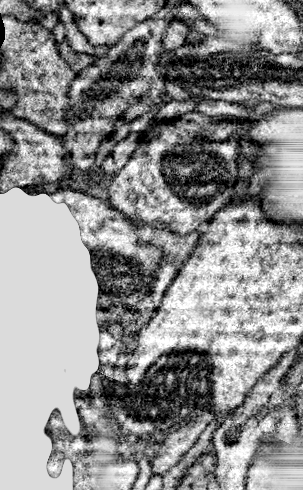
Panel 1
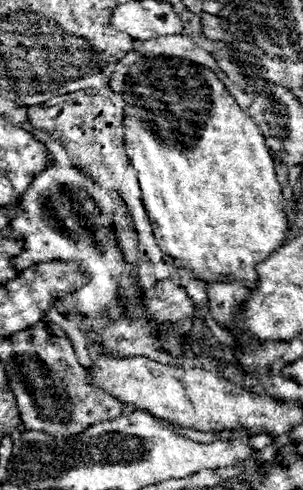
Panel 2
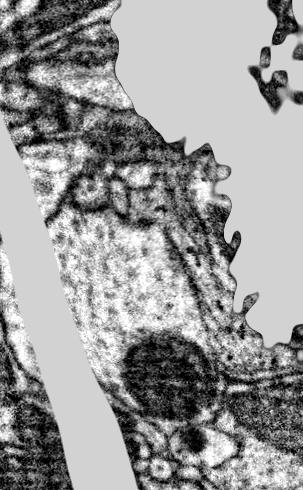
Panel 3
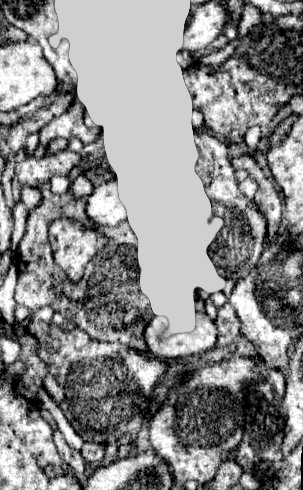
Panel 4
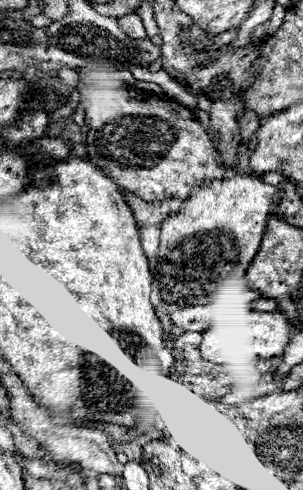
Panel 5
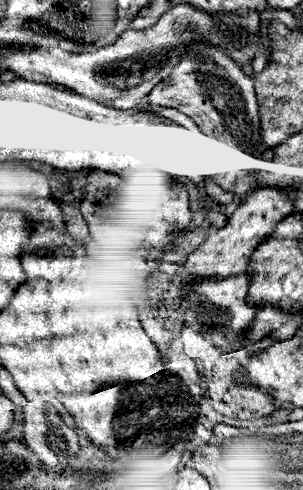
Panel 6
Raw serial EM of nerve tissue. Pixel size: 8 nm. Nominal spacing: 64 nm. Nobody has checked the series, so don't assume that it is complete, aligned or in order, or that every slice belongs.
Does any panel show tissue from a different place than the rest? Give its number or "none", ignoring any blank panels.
4

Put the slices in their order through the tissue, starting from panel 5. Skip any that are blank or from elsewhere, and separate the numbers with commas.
5, 1, 6, 2, 3

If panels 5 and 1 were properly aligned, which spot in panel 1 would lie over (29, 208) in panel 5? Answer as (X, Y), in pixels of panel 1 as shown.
(287, 229)

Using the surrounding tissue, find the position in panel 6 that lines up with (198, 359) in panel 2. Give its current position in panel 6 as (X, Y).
(78, 181)

